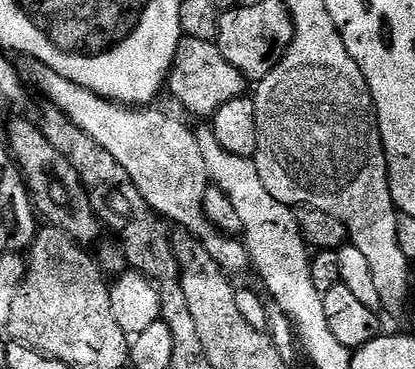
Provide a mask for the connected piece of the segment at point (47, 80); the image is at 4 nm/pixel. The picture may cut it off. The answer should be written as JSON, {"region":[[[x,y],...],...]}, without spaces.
{"region":[[[35,59],[28,61],[30,81],[37,83],[37,88],[46,96],[48,103],[54,108],[63,110],[83,134],[91,134],[127,174],[131,174],[131,182],[139,186],[139,194],[149,203],[150,208],[170,225],[192,234],[205,247],[207,254],[215,258],[215,262],[223,269],[225,275],[237,278],[240,272],[249,272],[249,251],[238,237],[225,236],[211,222],[207,222],[207,214],[203,214],[203,194],[211,187],[207,174],[207,166],[203,162],[203,150],[199,150],[199,142],[194,129],[180,124],[173,116],[164,116],[153,110],[138,110],[133,106],[114,104],[104,100],[99,94],[71,82],[71,78],[63,78],[63,74],[55,74],[51,66]]]}

